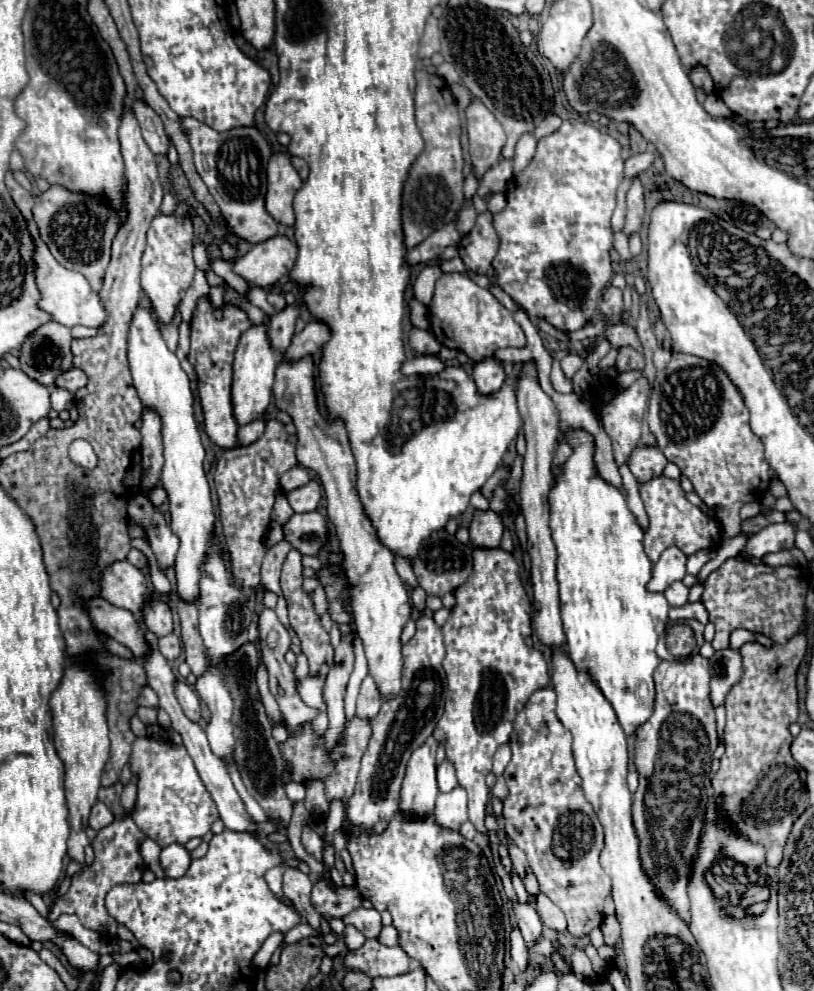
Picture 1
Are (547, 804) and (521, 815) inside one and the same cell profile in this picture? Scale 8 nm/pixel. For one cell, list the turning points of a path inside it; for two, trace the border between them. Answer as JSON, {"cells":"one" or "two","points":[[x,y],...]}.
{"cells":"one","points":[[532,812]]}

